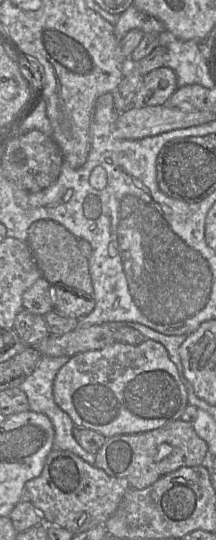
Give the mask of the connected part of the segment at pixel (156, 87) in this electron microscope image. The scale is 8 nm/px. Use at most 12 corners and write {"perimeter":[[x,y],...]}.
{"perimeter":[[175,72],[143,77],[134,108],[163,105],[177,89]]}

